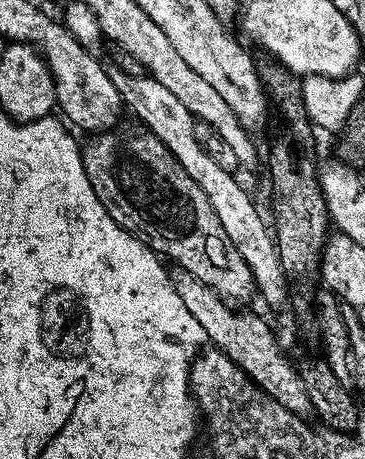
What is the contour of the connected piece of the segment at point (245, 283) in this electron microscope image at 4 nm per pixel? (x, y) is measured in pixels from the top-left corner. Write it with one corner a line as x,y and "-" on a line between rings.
147,130
141,131
141,133
141,136
96,134
89,139
92,141
90,141
88,145
83,145
80,157
82,158
83,168
86,170
88,187
94,190
97,200
111,201
111,203
108,204
110,218
114,218
116,226
125,228
128,233
137,237
139,243
143,244
145,249
151,250
153,253
159,254
161,257
169,256
169,258
176,263
176,266
179,266
183,271
190,273
198,282
202,282
206,286
213,288
216,293
224,297
225,301
236,302
232,300
250,299
256,292
256,283
250,274
250,266
246,266
242,254
238,254
238,250
234,250
230,238
226,238
226,230
222,230
222,222
218,222
218,214
214,214
214,206
210,206
210,198
206,198
202,186
198,186
198,182
194,182
194,178
190,178
190,174
186,174
186,170
182,170
182,162
178,162
178,158
174,158
174,154
170,154
170,150
158,137
152,135
152,133

